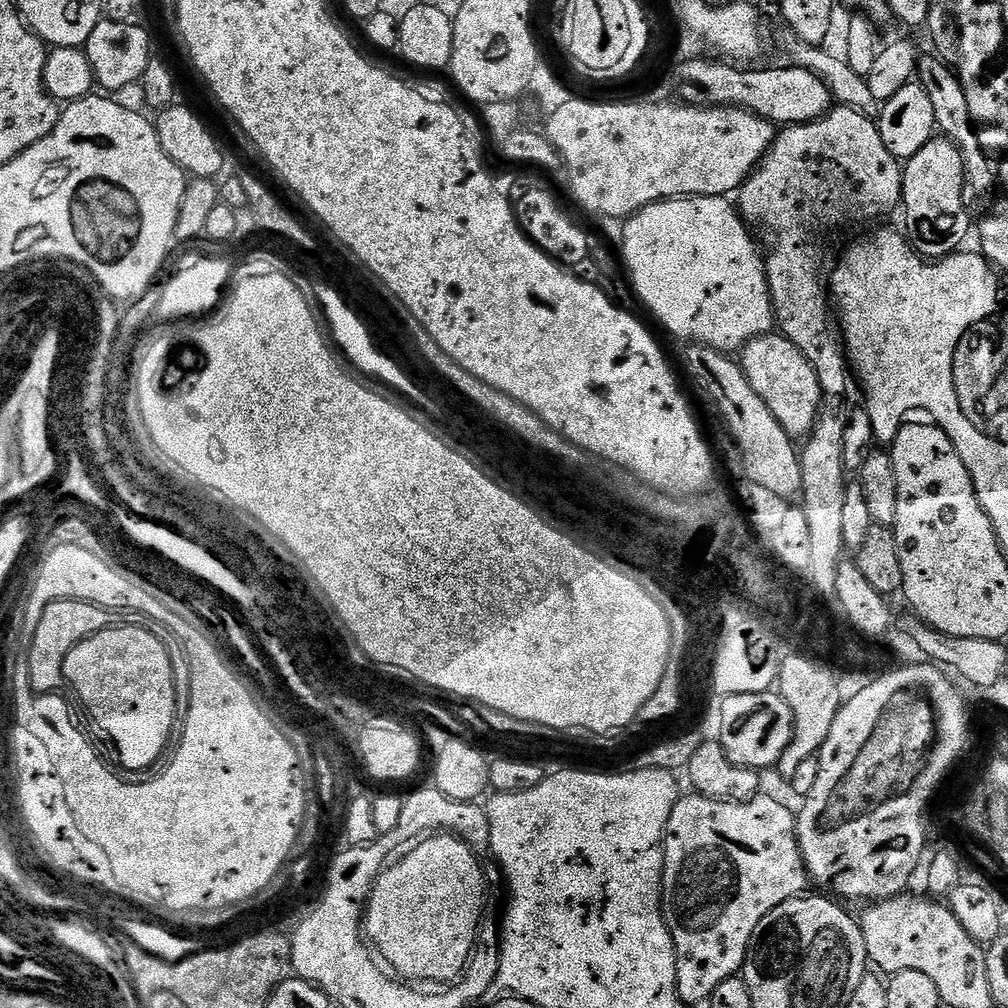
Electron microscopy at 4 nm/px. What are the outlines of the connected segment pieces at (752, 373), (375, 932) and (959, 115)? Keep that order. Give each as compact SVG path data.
M769 334L756 336L742 349L742 367L750 386L770 406L770 414L793 438L804 438L812 431L812 427L822 411L822 393L818 376L814 374L814 366L785 336Z
M428 834L419 842L413 843L399 859L400 858L401 860L398 861L397 864L392 862L385 867L380 877L376 880L371 894L368 895L368 902L362 909L362 931L365 937L370 941L371 947L375 949L377 953L380 951L381 954L384 955L385 962L393 968L391 971L395 973L397 977L403 978L405 981L416 982L412 980L433 980L436 984L444 984L447 980L460 980L462 973L469 967L470 959L468 960L468 955L471 954L472 947L476 944L476 931L480 928L480 919L484 916L484 899L488 896L488 880L484 877L483 866L480 865L481 857L473 852L467 842L461 840L459 836Z
M921 59L918 64L918 83L924 88L933 106L936 116L935 127L942 133L943 139L950 141L962 156L962 202L969 213L984 214L992 207L998 192L998 172L991 164L989 153L978 142L976 128L970 118L970 106L966 106L966 94L960 85L960 79L947 64L939 59Z

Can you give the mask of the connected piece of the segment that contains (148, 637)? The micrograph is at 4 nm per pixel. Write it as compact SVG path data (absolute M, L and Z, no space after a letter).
M120 628L113 632L96 632L86 638L84 648L76 648L76 652L68 656L68 665L64 667L64 680L76 680L80 696L92 704L87 713L90 720L104 728L120 755L121 766L132 772L150 767L163 754L176 720L176 676L172 673L172 656L160 638L146 628L140 632L124 632Z

